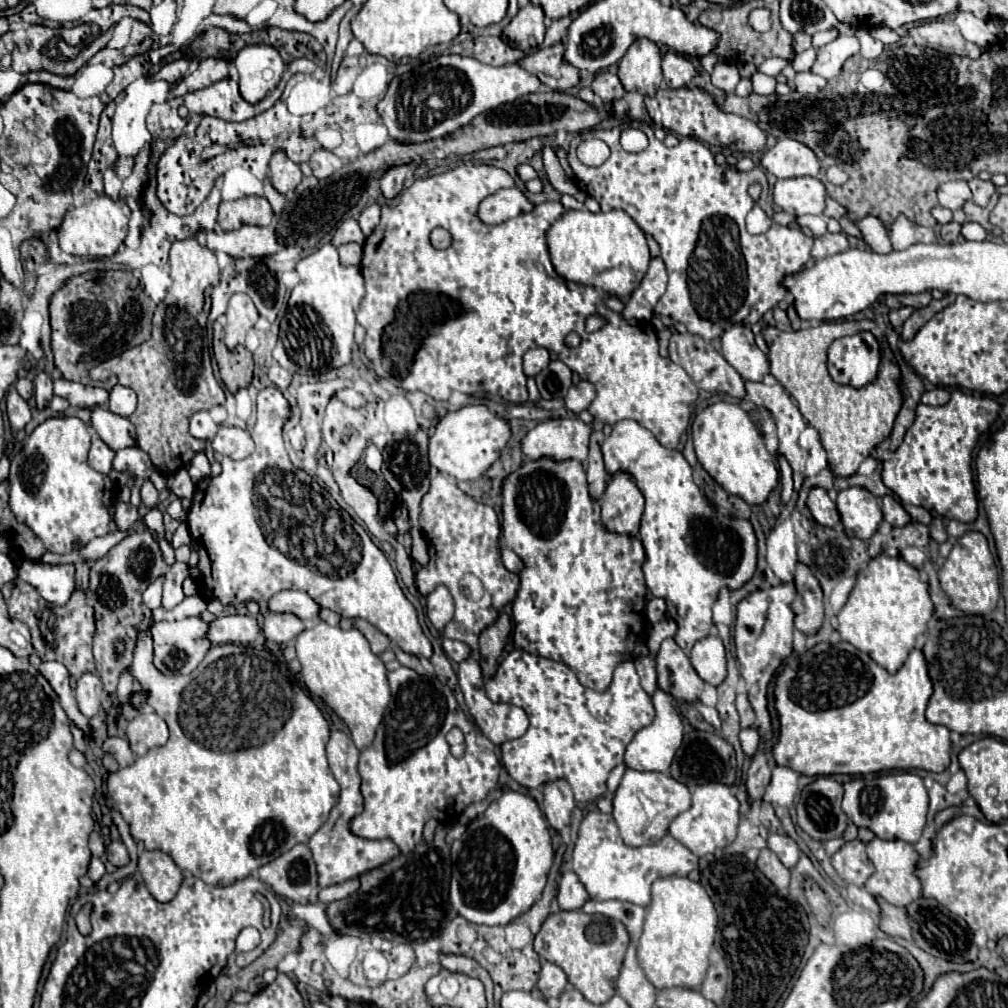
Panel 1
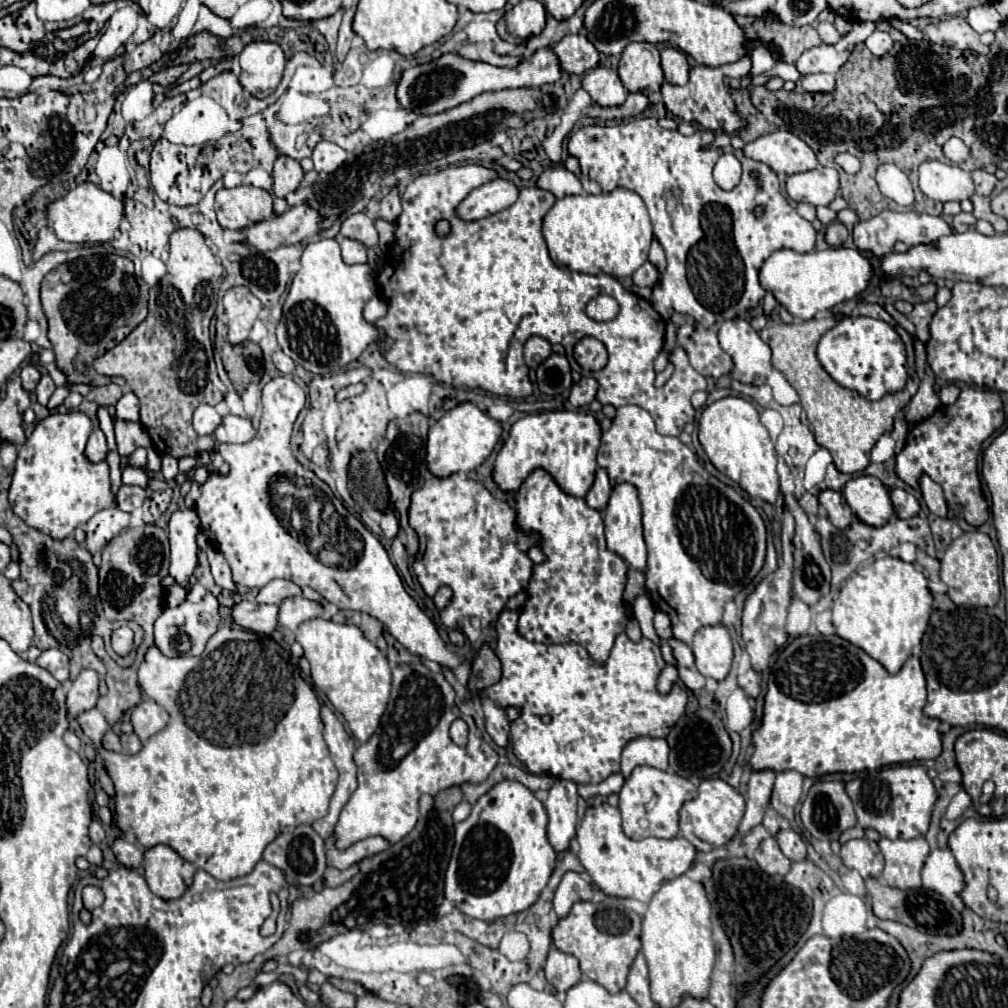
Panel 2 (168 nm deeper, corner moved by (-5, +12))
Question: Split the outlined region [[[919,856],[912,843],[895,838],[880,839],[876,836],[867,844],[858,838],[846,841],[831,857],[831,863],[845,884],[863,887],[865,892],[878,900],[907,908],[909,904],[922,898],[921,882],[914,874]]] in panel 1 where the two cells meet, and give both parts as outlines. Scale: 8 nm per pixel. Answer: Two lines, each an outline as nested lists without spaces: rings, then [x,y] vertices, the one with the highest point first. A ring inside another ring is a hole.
[[[875,837],[866,844],[866,854],[873,863],[874,872],[865,880],[863,889],[878,900],[885,900],[887,903],[897,907],[907,908],[909,904],[922,898],[922,886],[914,874],[918,857],[912,843],[902,839],[880,839]]]
[[[858,838],[846,841],[841,849],[831,857],[831,863],[845,884],[853,884],[859,887],[863,887],[865,880],[874,872],[873,863],[870,862],[866,854],[866,843]]]

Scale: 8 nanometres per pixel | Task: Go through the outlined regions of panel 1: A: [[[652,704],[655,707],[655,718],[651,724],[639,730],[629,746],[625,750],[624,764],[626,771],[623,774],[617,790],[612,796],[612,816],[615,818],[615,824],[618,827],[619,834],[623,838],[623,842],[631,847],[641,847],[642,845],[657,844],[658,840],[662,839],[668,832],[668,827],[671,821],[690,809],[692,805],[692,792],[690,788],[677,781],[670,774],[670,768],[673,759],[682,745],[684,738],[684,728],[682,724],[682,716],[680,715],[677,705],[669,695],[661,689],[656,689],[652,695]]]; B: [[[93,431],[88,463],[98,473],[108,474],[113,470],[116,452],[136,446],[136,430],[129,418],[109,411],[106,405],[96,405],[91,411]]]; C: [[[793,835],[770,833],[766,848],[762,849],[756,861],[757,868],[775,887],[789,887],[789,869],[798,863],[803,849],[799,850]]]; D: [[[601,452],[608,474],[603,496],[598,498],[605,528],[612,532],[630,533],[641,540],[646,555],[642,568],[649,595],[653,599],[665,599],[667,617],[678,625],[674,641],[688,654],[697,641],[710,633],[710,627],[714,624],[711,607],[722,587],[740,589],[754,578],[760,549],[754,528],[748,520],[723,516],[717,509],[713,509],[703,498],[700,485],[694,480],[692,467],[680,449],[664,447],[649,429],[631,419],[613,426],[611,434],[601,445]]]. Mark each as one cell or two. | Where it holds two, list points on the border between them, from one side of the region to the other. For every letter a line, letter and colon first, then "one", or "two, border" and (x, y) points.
A: two, border (626, 768), (648, 770), (669, 772)
B: two, border (93, 433), (105, 442), (116, 451)
C: two, border (766, 848), (769, 848), (788, 869)
D: two, border (608, 476), (617, 470), (625, 470), (634, 479), (644, 498), (637, 536)

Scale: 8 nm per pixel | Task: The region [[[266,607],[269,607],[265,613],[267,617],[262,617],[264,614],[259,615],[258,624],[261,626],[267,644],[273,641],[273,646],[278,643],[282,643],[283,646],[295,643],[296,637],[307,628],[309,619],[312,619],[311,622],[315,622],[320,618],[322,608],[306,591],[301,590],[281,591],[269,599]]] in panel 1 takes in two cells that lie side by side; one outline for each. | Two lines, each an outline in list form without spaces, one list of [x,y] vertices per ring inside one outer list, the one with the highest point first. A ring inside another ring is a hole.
[[[286,590],[273,595],[266,603],[267,613],[296,615],[303,622],[315,622],[320,618],[322,608],[306,591]]]
[[[265,613],[259,615],[258,624],[267,644],[273,641],[273,646],[282,643],[283,646],[295,643],[296,637],[307,628],[308,623],[293,614]]]

